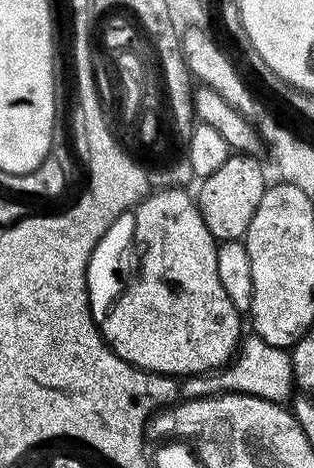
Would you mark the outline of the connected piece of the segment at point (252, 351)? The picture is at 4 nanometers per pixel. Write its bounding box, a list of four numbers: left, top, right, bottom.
[179,335,296,404]

